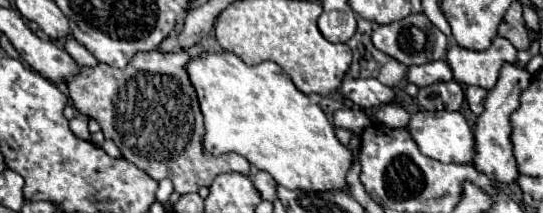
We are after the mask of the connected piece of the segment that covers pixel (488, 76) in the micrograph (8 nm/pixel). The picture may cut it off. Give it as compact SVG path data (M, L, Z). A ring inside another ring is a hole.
M495 37L485 51L469 51L459 45L447 49L447 63L453 69L453 77L465 85L479 85L487 91L497 83L503 63L513 63L517 49L503 37Z

